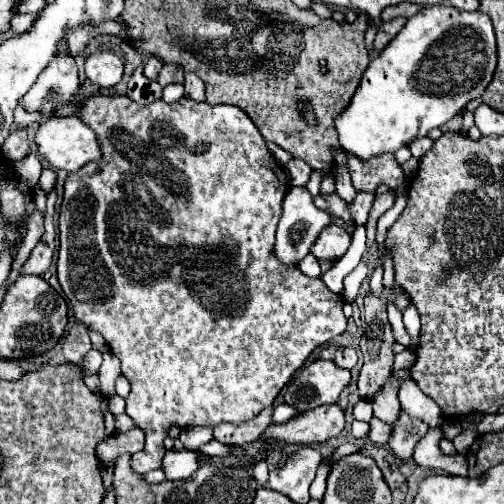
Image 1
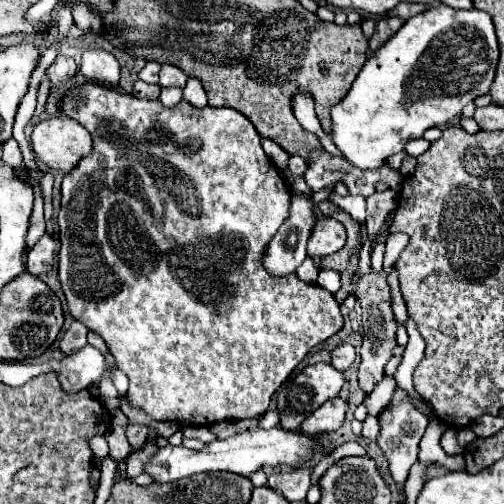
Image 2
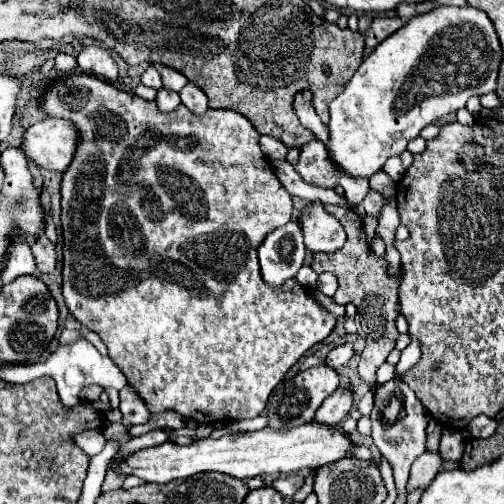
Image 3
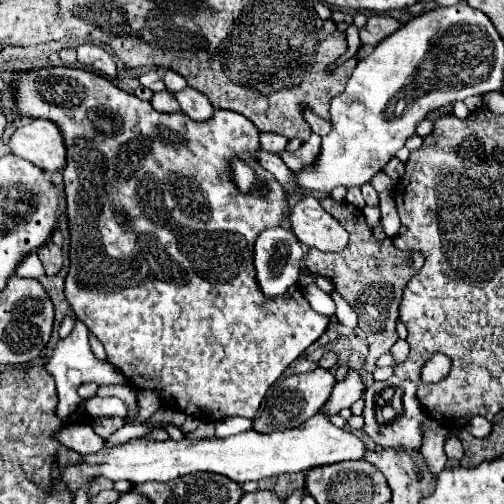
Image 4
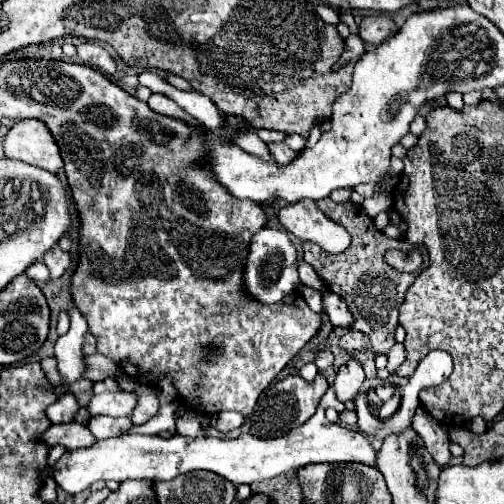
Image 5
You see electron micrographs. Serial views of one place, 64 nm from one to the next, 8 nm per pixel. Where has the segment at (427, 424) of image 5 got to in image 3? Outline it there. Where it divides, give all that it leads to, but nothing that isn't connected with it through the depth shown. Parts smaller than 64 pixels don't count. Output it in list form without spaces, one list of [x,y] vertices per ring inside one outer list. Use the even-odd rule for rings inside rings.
[[[424,452],[424,454],[412,464],[410,480],[408,480],[408,490],[420,490],[420,488],[426,488],[426,486],[434,480],[434,476],[438,474],[440,464],[442,464],[440,454]]]

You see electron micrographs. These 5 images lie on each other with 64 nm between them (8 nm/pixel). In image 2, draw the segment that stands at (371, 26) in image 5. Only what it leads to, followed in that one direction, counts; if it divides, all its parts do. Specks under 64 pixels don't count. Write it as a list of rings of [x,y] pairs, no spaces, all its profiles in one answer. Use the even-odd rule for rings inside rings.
[[[380,18],[376,32],[370,38],[370,50],[378,50],[386,40],[390,40],[400,30],[402,24],[404,24],[402,18]]]

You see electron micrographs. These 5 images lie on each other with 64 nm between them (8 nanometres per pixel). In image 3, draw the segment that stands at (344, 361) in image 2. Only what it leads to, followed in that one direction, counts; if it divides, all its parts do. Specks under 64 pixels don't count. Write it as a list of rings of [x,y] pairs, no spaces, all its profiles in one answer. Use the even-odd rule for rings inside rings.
[[[340,344],[340,346],[336,346],[336,348],[330,350],[330,354],[328,354],[328,358],[326,358],[326,364],[328,364],[330,368],[338,370],[338,368],[346,366],[352,356],[354,356],[352,344]]]

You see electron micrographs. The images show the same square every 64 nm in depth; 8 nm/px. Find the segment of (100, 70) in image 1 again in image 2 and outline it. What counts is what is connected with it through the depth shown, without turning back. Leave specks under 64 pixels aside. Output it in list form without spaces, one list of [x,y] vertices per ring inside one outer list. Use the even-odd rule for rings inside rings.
[[[86,50],[82,54],[80,72],[92,82],[112,88],[120,80],[120,62],[106,50]]]

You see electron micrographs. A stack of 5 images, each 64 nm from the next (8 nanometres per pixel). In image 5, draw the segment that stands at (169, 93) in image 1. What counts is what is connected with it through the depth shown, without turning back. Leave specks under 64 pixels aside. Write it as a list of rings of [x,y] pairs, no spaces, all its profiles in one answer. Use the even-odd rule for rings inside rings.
[[[152,94],[150,96],[150,100],[148,100],[148,106],[154,110],[154,112],[158,112],[158,114],[164,114],[164,116],[172,116],[172,118],[184,118],[184,122],[188,122],[188,124],[194,124],[194,126],[198,126],[198,122],[196,120],[192,120],[174,100],[170,100],[168,96],[164,96],[164,94]]]

